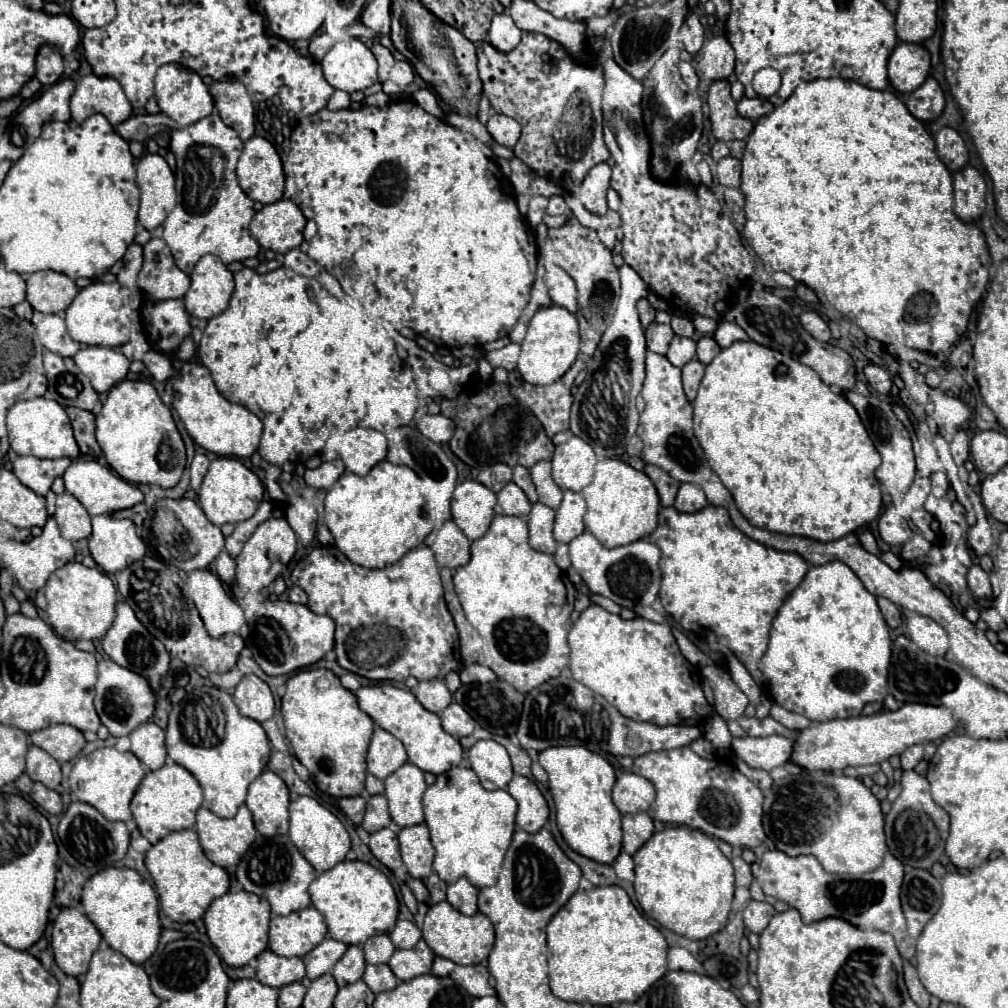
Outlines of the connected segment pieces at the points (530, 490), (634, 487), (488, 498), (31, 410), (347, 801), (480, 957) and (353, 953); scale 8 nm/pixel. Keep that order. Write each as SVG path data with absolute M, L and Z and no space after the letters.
M516 466L516 468L514 468L514 482L524 490L524 494L528 496L528 500L530 500L532 504L538 502L538 492L536 492L536 486L534 486L534 482L532 482L532 478L530 478L528 468Z
M618 458L598 460L594 480L590 486L586 486L586 490L582 490L582 496L586 498L588 504L588 512L584 518L586 528L606 548L616 548L646 538L658 526L660 498L658 492L654 490L654 484L644 472L634 470L632 466L628 466Z
M464 480L454 490L452 520L470 540L478 540L494 518L496 494L476 480Z
M32 398L32 400L18 400L6 416L6 424L8 424L8 438L10 438L10 446L16 454L30 454L36 458L78 458L80 450L78 444L74 440L72 434L72 426L68 420L66 410L48 398Z
M348 796L348 798L342 798L340 800L340 806L342 806L342 810L348 814L348 818L354 824L360 824L362 822L364 812L366 812L366 798L364 796Z
M438 902L430 906L428 914L424 916L422 938L442 958L450 958L456 964L480 964L488 958L490 948L494 944L494 928L482 912L476 912L474 916L464 916L448 902Z
M348 946L346 954L334 964L332 976L336 978L338 986L346 986L346 984L360 980L364 974L364 968L366 968L366 958L362 954L362 948L360 946Z

